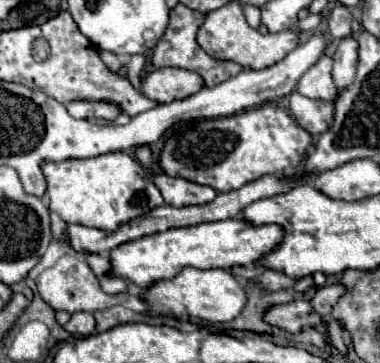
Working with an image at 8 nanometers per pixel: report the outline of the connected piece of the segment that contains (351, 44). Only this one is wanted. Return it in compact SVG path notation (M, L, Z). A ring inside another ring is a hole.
M343 38L337 52L333 54L333 80L337 84L337 90L341 92L355 80L355 66L357 66L357 40L355 38Z

